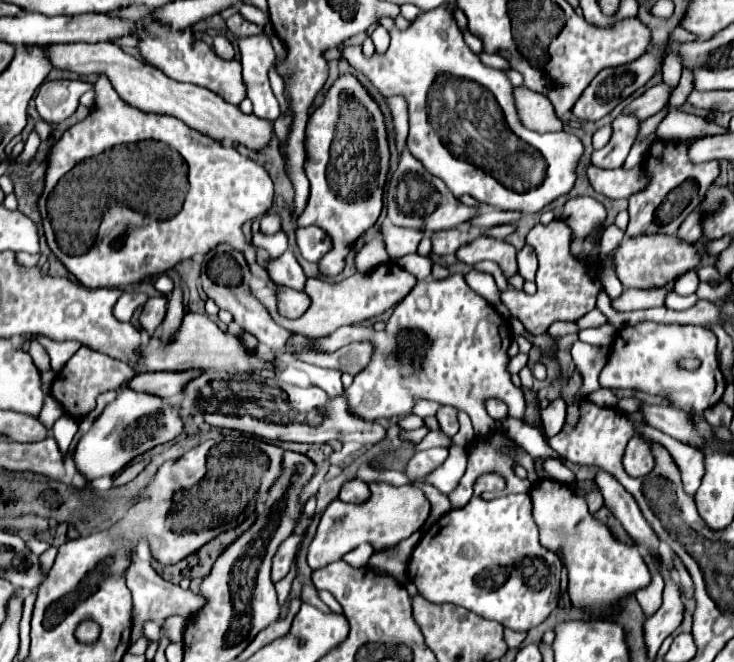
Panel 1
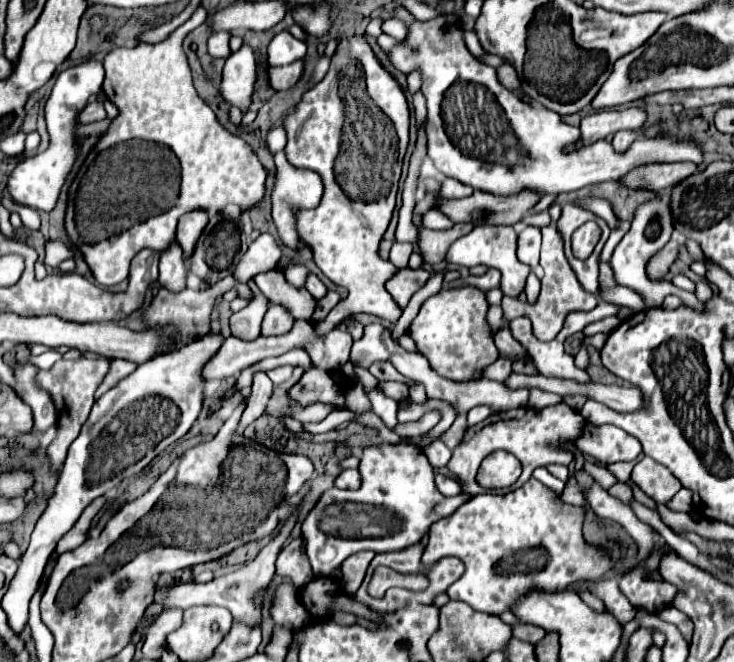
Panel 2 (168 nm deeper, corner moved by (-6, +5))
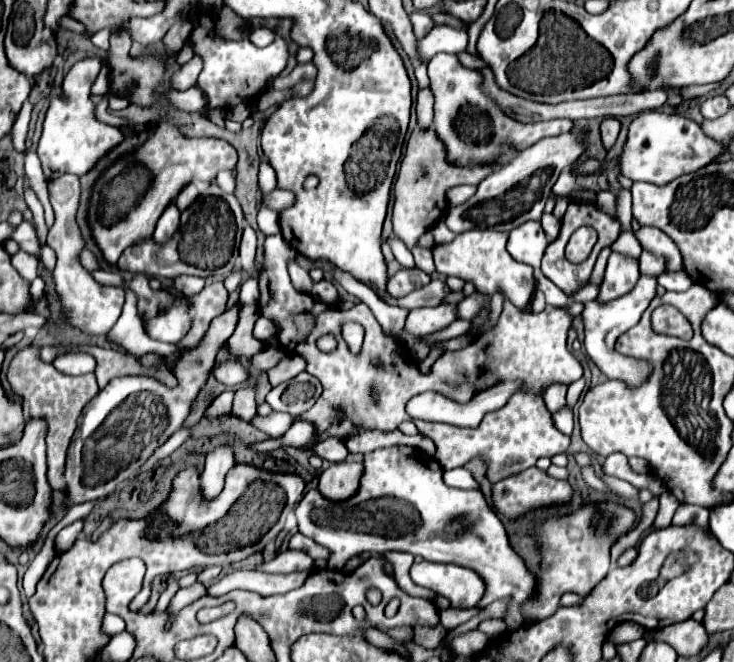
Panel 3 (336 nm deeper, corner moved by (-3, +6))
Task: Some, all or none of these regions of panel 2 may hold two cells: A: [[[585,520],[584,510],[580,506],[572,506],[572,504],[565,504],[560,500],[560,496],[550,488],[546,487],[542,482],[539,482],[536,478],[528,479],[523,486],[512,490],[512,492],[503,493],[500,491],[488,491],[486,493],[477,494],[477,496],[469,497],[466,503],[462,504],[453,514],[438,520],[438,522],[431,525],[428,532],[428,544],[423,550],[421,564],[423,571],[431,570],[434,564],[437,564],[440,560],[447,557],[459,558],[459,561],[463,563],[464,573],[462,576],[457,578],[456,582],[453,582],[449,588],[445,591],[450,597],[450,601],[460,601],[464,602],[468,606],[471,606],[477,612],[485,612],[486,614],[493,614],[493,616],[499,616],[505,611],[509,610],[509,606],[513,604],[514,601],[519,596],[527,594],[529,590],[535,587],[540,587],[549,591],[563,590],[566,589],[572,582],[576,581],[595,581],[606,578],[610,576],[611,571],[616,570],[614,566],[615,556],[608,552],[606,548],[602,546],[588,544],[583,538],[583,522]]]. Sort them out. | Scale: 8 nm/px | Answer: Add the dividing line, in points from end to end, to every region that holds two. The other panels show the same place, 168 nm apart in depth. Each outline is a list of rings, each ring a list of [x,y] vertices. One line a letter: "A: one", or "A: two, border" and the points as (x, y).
A: one

